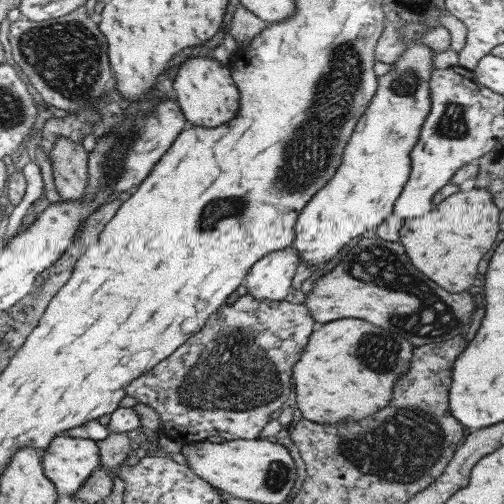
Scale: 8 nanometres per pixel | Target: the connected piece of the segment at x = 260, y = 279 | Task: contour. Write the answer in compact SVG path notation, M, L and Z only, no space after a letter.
M291 246L265 254L242 280L247 295L257 301L283 301L291 292L291 277L298 263L297 250Z

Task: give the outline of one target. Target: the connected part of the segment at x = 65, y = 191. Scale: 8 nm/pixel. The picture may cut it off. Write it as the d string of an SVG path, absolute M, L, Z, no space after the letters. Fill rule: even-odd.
M59 136L49 150L49 163L57 194L64 200L79 200L87 188L87 151L82 144Z

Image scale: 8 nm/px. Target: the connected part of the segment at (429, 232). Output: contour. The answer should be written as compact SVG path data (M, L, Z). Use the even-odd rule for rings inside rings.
M485 189L459 192L438 202L425 216L405 220L399 229L399 242L405 248L409 262L437 286L450 294L467 290L477 274L477 264L483 254L493 246L497 232L502 228L503 214Z

